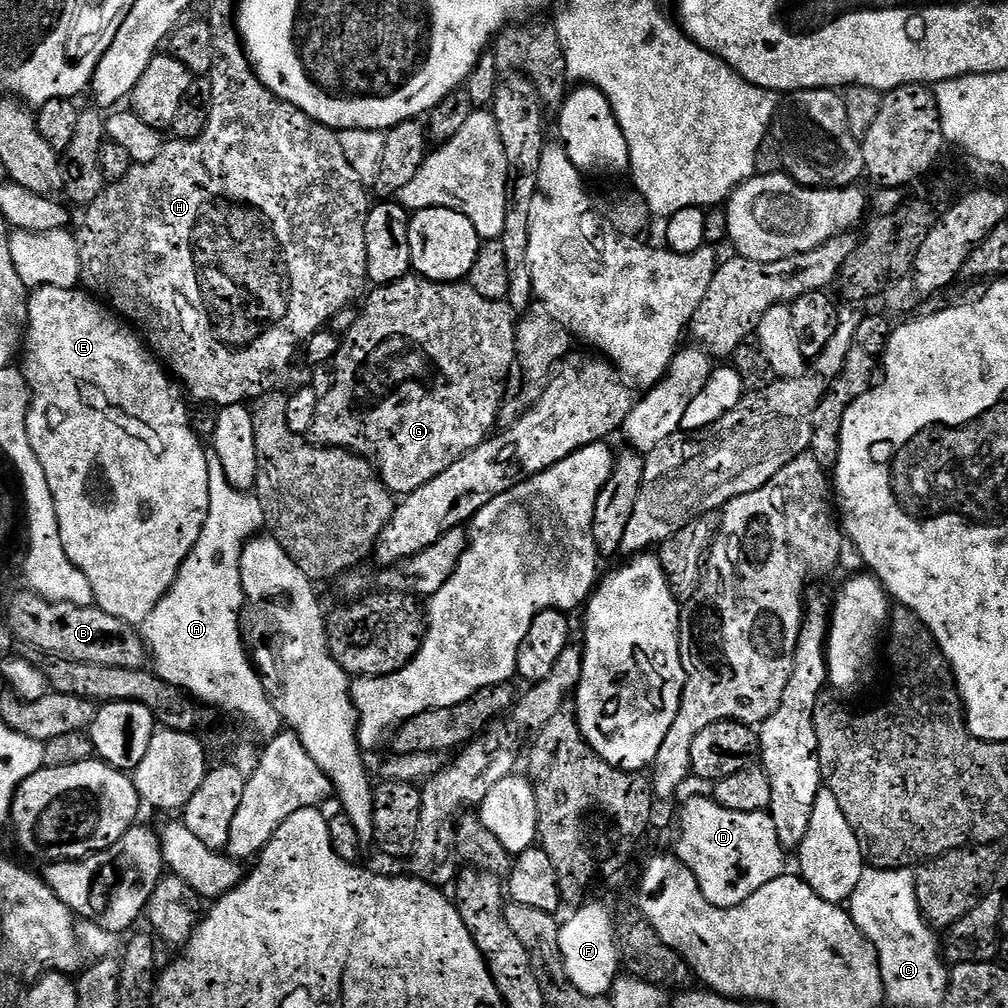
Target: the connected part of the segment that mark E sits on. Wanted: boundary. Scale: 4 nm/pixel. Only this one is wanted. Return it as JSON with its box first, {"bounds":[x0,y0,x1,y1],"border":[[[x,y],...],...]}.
{"bounds":[22,286,210,626],"border":[[[58,286],[35,289],[28,298],[28,327],[22,352],[25,355],[22,371],[30,393],[28,437],[38,462],[42,462],[42,470],[46,470],[50,494],[54,494],[54,510],[58,514],[58,530],[62,534],[62,546],[66,546],[66,558],[70,558],[70,562],[74,562],[74,566],[86,574],[95,607],[101,608],[106,614],[114,614],[114,618],[122,618],[122,622],[140,626],[176,581],[182,562],[186,562],[202,534],[210,510],[210,474],[206,448],[192,429],[189,401],[180,397],[181,389],[162,367],[161,361],[149,351],[143,339],[97,297],[84,290]]]}

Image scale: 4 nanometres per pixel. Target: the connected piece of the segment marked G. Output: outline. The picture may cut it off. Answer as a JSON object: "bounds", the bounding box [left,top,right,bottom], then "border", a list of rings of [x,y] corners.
{"bounds":[310,274,518,494],"border":[[[409,274],[393,284],[377,287],[375,291],[376,293],[372,297],[369,295],[363,301],[358,322],[355,322],[354,326],[341,339],[340,349],[334,361],[332,389],[330,394],[320,397],[318,414],[314,414],[314,426],[310,436],[315,443],[323,447],[346,448],[349,452],[363,454],[378,469],[381,480],[388,485],[389,492],[407,494],[420,487],[422,483],[420,468],[429,464],[429,468],[426,470],[427,475],[436,476],[442,470],[454,466],[456,460],[460,460],[470,450],[474,450],[482,441],[489,439],[490,433],[493,431],[491,428],[497,427],[510,373],[516,367],[518,313],[505,301],[482,298],[482,294],[474,294],[474,290],[466,282],[426,280],[423,276],[415,274]]]}

